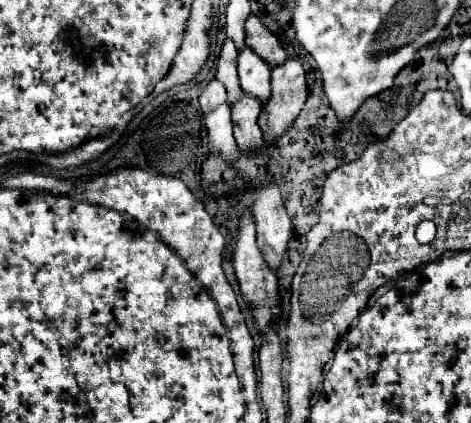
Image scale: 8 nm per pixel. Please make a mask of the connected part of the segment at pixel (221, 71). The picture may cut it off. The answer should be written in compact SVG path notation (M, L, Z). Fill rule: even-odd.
M225 40L225 44L223 44L223 50L217 60L215 78L227 88L227 104L229 106L243 96L243 90L241 90L239 78L237 78L237 48L231 40Z

